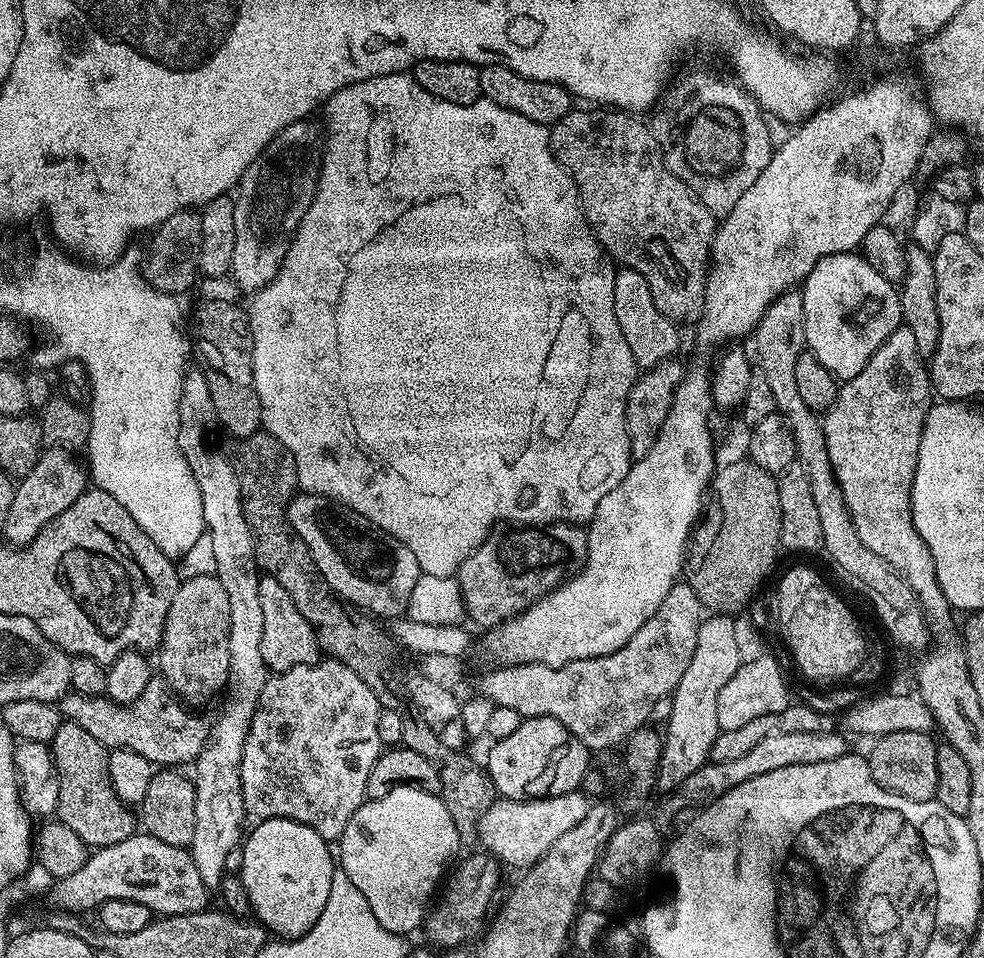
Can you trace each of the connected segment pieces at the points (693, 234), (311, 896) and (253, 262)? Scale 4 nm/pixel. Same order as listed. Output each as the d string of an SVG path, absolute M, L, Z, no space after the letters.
M579 110L567 112L558 123L551 125L550 128L552 152L556 155L556 161L572 175L572 181L575 182L576 189L580 192L580 205L584 207L584 217L588 220L588 223L591 224L592 232L595 234L597 240L599 240L600 245L617 265L629 268L630 270L638 270L642 274L642 278L648 280L650 294L656 296L658 310L662 310L666 314L666 318L677 322L683 322L683 320L695 321L698 314L704 310L706 265L710 260L712 237L714 235L714 217L711 210L705 208L704 203L697 200L685 184L681 184L680 177L673 176L671 170L666 167L664 163L664 151L662 151L660 145L656 143L651 127L649 127L645 121L644 124L640 121L643 119L633 118L624 110L588 111L592 112L579 112Z
M274 818L262 820L255 825L257 828L247 833L242 847L242 866L239 877L246 886L246 894L250 894L252 912L255 919L268 929L269 933L280 938L295 938L305 936L312 929L314 922L326 910L326 898L330 898L330 882L334 878L334 870L338 867L334 852L330 849L329 841L322 837L310 826L293 820Z
M311 119L299 120L290 126L286 126L286 130L282 130L272 139L262 150L262 154L258 154L258 158L254 158L254 162L250 162L250 166L242 174L238 187L234 192L236 205L234 206L234 258L232 259L232 267L230 269L231 279L236 279L236 284L242 291L247 294L255 294L260 289L265 288L272 279L280 273L280 267L284 265L286 254L290 250L292 240L296 236L298 226L302 222L302 218L306 214L306 210L312 205L312 199L316 196L316 187L320 181L320 162L322 159L322 132L312 125Z

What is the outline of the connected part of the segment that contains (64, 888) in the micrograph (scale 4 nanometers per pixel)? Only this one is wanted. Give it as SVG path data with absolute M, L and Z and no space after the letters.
M133 834L130 838L122 838L122 842L114 842L114 846L95 849L86 858L85 865L69 877L57 879L52 885L52 900L57 909L73 914L85 914L99 909L101 904L111 900L129 900L142 902L153 914L160 916L181 916L205 911L209 907L210 889L204 885L198 874L198 866L194 866L194 858L188 848L166 846L166 842L158 842L158 838L147 834Z

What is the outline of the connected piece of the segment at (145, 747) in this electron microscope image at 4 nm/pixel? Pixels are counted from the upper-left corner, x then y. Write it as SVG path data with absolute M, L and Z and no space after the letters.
M162 678L146 682L146 690L133 704L115 704L107 696L82 696L69 691L58 701L61 717L82 726L106 750L128 748L142 755L153 766L191 765L202 754L208 741L210 720L199 716L169 688Z

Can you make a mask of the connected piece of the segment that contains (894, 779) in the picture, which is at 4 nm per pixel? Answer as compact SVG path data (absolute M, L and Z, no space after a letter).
M898 730L894 734L886 734L879 737L875 741L876 744L872 748L872 753L867 753L866 759L868 762L868 772L874 778L874 782L878 782L883 786L887 792L893 792L896 796L905 796L907 800L913 800L914 802L922 802L923 800L932 802L936 798L936 787L938 786L938 754L936 753L938 744L937 741L932 741L933 737L927 732L915 732L914 730Z

